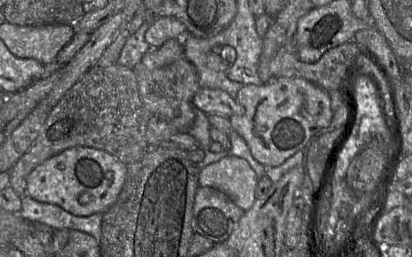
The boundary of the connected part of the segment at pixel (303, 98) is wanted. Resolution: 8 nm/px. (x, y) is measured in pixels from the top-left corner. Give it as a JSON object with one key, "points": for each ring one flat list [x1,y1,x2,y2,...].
{"points":[[272,77,262,84,243,84,235,99,244,107,242,115,231,115,229,121,246,141,253,157,265,167,283,163,321,129,327,127,333,117,329,93,300,77]]}

